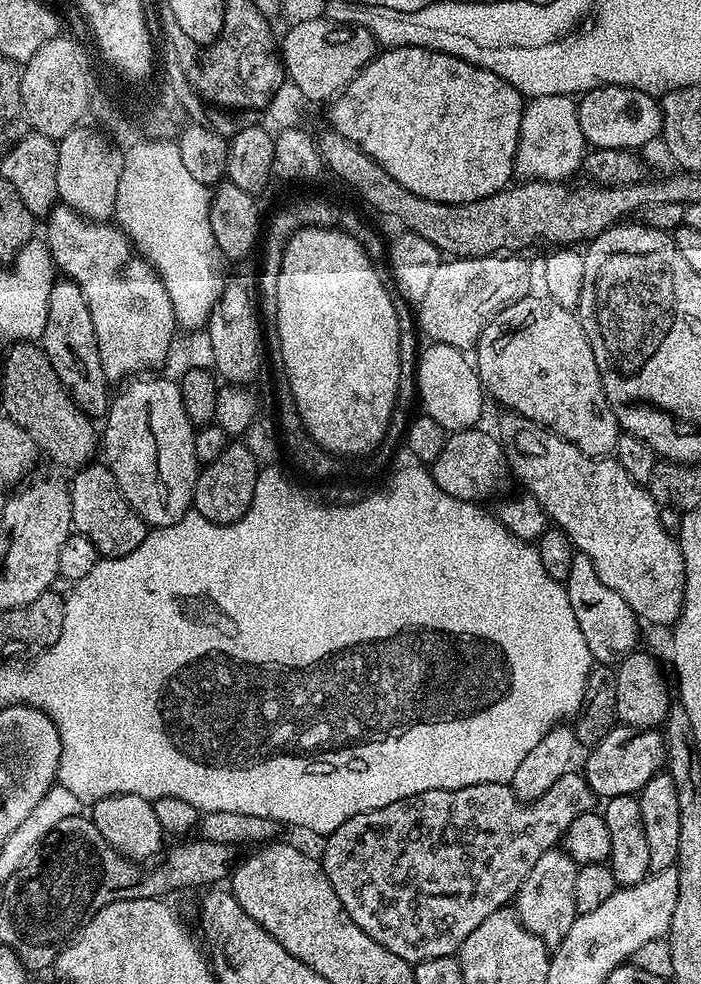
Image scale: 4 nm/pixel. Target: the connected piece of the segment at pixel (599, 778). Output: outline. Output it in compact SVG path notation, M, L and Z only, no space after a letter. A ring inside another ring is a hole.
M617 726L606 734L591 749L588 761L582 767L582 774L597 797L630 796L639 793L641 788L665 767L664 738L659 731L641 730L627 726Z

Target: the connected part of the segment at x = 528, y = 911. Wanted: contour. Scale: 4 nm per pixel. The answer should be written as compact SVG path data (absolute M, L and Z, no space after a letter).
M557 846L546 850L534 867L526 882L516 892L514 911L528 930L533 932L549 949L556 949L570 934L570 926L574 926L576 917L576 903L574 902L574 882L578 879L578 865L570 858L570 854L563 847Z

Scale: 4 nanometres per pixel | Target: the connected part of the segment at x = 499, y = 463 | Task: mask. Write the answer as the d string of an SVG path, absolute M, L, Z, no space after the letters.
M483 427L453 432L445 439L442 454L433 460L430 471L436 485L446 494L459 500L480 502L496 488L500 475L506 472L506 452L495 435L483 432Z

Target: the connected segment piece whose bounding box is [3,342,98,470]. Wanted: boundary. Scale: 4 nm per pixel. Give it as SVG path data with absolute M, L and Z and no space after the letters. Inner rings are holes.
M16 342L11 345L8 357L4 360L4 412L7 419L14 421L36 443L37 449L44 452L56 464L64 468L79 470L93 459L98 452L98 432L92 429L93 421L81 412L72 401L72 395L62 386L58 374L54 374L54 366L50 366L50 358L43 347L36 342Z

